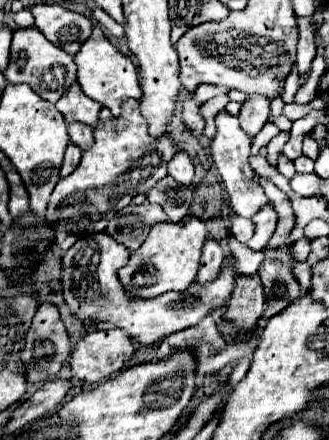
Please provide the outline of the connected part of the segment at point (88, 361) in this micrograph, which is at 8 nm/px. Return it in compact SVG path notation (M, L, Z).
M122 329L88 333L72 351L70 367L84 383L102 383L118 373L136 351L136 341Z

